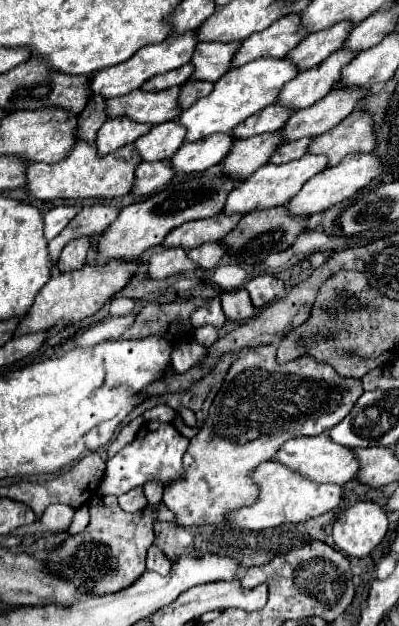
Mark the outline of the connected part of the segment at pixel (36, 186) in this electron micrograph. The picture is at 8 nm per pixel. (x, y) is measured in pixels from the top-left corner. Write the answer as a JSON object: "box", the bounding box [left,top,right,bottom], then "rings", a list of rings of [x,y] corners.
{"box":[28,141,140,201],"rings":[[[78,141],[72,153],[60,163],[30,163],[28,165],[28,189],[30,195],[42,201],[50,199],[112,199],[122,197],[134,187],[134,169],[140,163],[134,143],[128,143],[110,155],[100,157],[94,143]]]}

